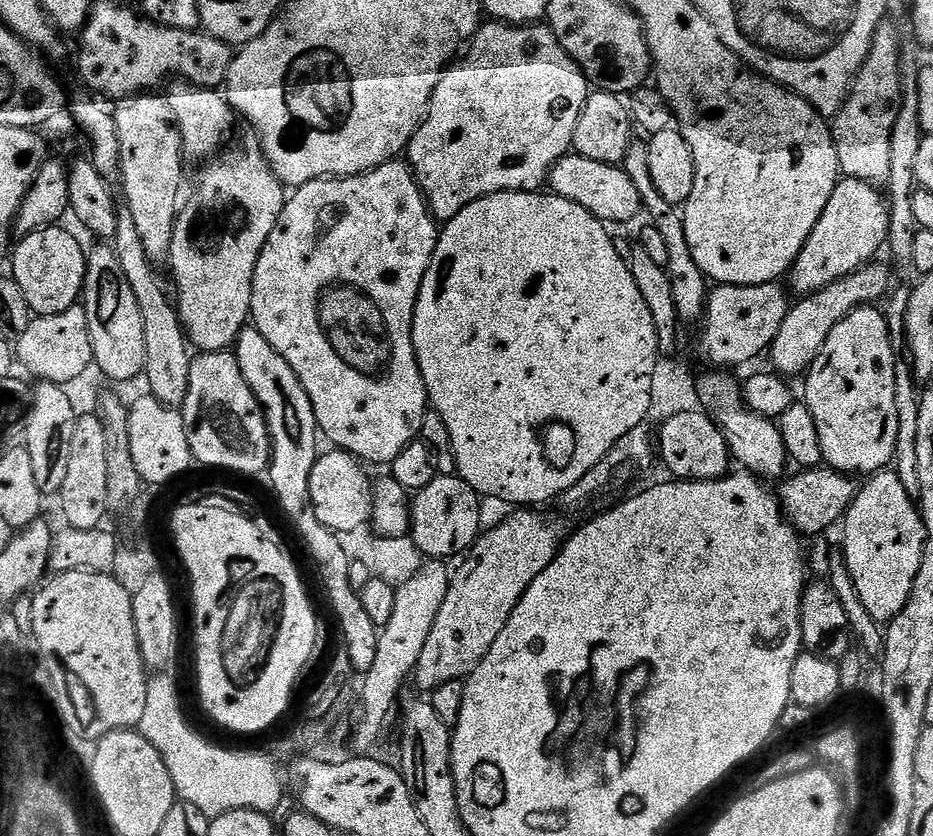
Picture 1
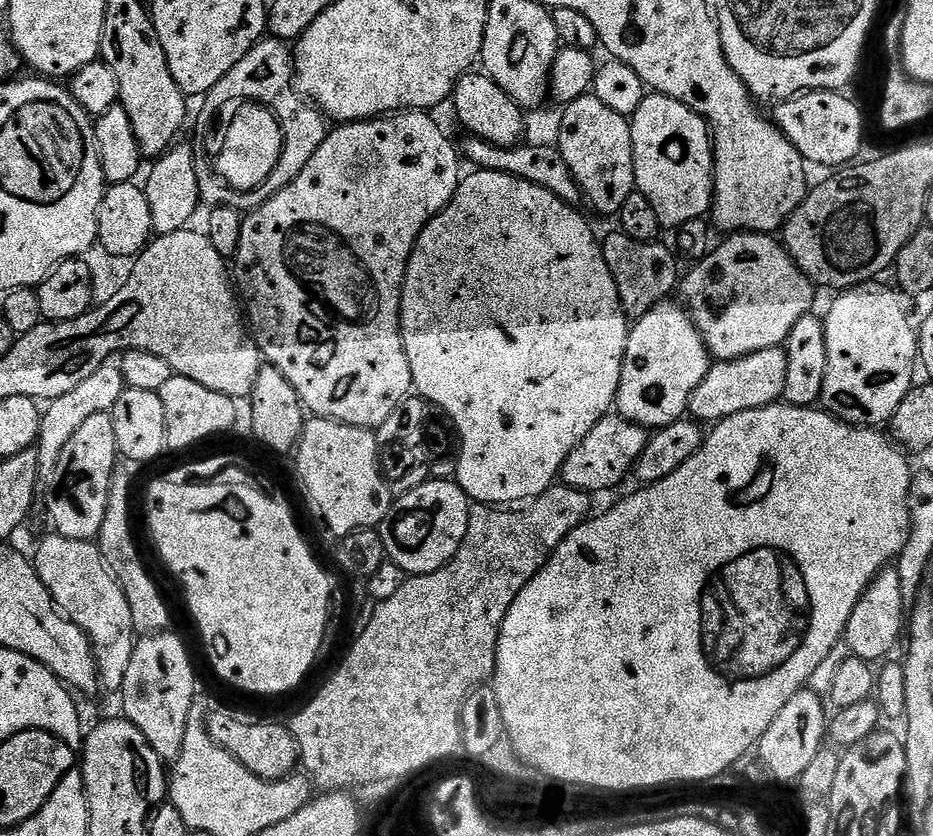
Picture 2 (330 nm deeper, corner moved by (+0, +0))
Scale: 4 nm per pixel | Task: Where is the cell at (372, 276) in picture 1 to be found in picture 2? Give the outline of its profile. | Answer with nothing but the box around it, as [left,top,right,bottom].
[234,110,462,430]

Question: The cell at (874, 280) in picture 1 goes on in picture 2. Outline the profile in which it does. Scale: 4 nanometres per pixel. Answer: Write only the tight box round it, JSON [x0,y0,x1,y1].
[688,347,788,422]

